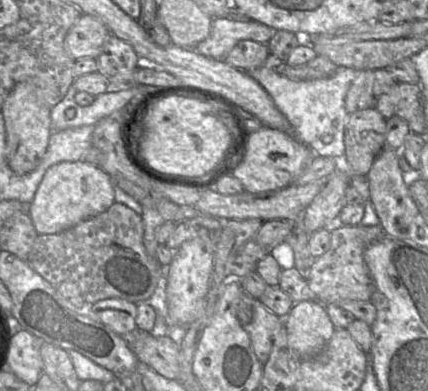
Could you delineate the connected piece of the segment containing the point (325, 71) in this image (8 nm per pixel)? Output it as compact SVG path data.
M316 55L312 60L297 66L290 66L282 62L273 70L290 80L313 80L331 77L338 66L325 56Z

